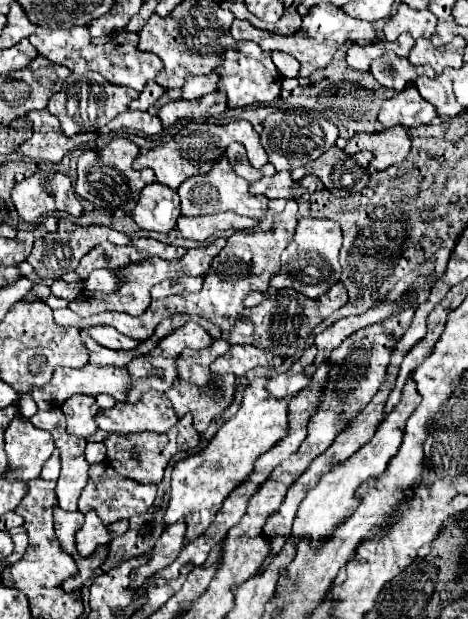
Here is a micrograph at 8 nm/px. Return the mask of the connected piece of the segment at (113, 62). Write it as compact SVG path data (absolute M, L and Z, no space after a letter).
M76 26L76 28L36 28L36 32L30 36L32 46L38 50L38 54L44 54L50 62L56 62L60 66L66 66L70 72L100 72L108 82L126 86L126 88L136 88L138 92L144 90L148 80L154 80L156 74L162 70L162 60L156 58L156 54L150 52L140 52L136 48L138 38L134 32L118 30L110 34L112 40L104 46L92 46L90 44L90 32L88 26Z

